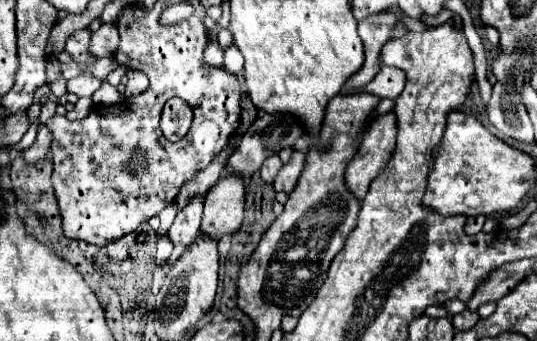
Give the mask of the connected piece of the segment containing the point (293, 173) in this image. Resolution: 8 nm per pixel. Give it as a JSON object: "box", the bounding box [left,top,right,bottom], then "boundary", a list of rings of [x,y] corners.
{"box":[272,149,306,193],"boundary":[[[294,149],[294,151],[292,151],[290,161],[288,161],[288,163],[284,163],[284,165],[282,165],[282,169],[278,171],[278,175],[274,177],[274,183],[272,183],[272,185],[274,185],[274,189],[276,189],[276,191],[290,193],[290,191],[294,189],[294,185],[296,185],[296,181],[298,181],[298,177],[300,177],[300,173],[302,173],[304,159],[306,159],[306,155],[304,155],[302,151],[298,151],[298,149]]]}

